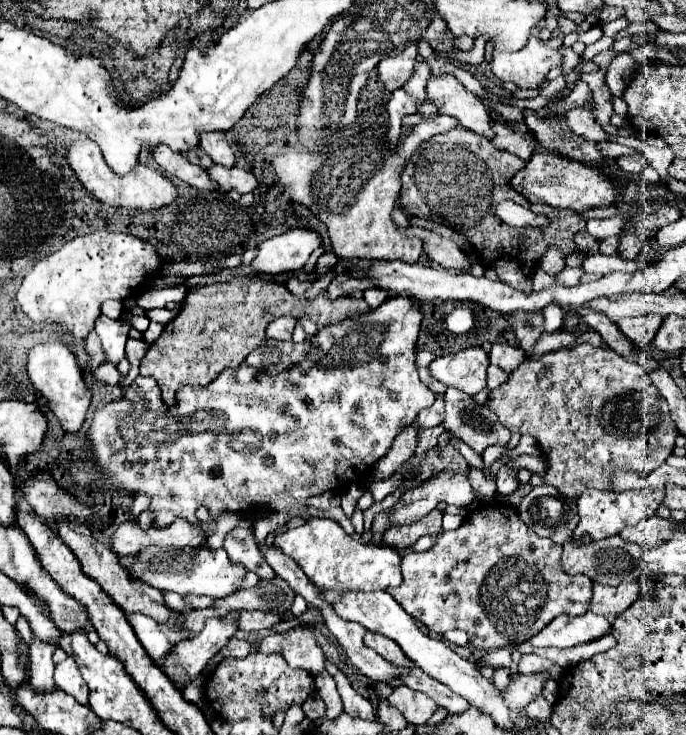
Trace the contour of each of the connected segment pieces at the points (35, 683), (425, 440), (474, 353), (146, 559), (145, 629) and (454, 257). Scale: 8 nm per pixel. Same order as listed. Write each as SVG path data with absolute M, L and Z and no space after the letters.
M32 637L30 643L30 679L32 687L50 693L54 685L54 663L52 663L52 653L56 645L50 641L38 641L38 637Z
M444 425L432 427L432 429L424 429L420 433L420 443L416 447L416 453L426 453L428 449L432 449L434 445L438 445L438 437L444 433Z
M470 347L452 355L436 357L428 371L446 387L456 387L464 393L476 395L486 387L486 369L490 365L488 353L480 347Z
M150 547L138 553L138 561L132 565L130 575L134 579L140 579L160 591L174 591L180 595L194 593L194 595L206 595L206 597L228 597L230 593L238 591L244 577L246 567L232 563L228 559L228 553L224 549L210 551L210 549L170 549L170 547Z
M130 613L130 615L126 615L126 619L128 619L130 627L134 629L138 641L146 649L146 653L156 663L172 649L168 637L160 631L160 627L158 627L158 623L154 619L150 619L146 615L138 615L138 613Z
M408 227L408 229L404 229L404 233L410 235L410 237L422 239L424 253L432 261L440 263L442 267L446 267L446 269L458 269L458 271L466 271L470 267L466 253L454 241L438 237L436 233L430 233L430 231L418 229L418 227Z

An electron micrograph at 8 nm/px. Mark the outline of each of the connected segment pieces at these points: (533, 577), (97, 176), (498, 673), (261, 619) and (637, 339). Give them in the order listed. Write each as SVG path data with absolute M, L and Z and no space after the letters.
M488 503L488 505L480 505L478 509L474 509L464 521L462 525L456 529L456 531L444 531L438 539L438 543L424 551L424 553L406 553L402 557L402 583L394 589L386 589L386 593L390 593L402 607L408 615L412 615L414 619L422 621L430 631L434 633L446 633L450 629L462 629L470 635L470 643L476 647L476 649L498 649L498 647L514 647L518 643L524 643L528 641L534 633L542 631L554 617L562 615L562 613L568 613L568 615L584 615L588 611L588 601L592 597L592 581L586 577L586 575L568 575L562 565L560 565L560 555L562 555L562 547L556 545L554 541L546 539L546 537L538 537L534 531L530 531L524 521L518 517L518 511L516 507L510 507L510 505L502 505L502 503Z
M78 139L70 145L70 149L66 151L66 161L68 165L76 171L78 181L102 203L112 205L112 207L126 207L126 209L136 209L136 211L150 211L150 209L160 209L166 207L170 203L176 201L178 191L174 187L174 183L162 175L156 169L150 169L148 165L138 163L134 167L132 173L118 177L108 165L106 161L102 161L102 153L98 149L98 145L94 145L94 141L90 139Z
M499 668L494 671L493 681L498 690L503 691L504 689L506 689L506 687L508 687L508 683L510 680L509 675L509 669Z
M244 611L242 617L238 619L238 627L242 631L256 631L258 627L270 629L272 625L276 625L282 619L282 615L278 613L264 613L264 611Z
M648 313L642 317L632 317L632 319L622 319L616 323L620 331L634 343L638 345L650 345L656 331L662 325L662 317L656 313Z

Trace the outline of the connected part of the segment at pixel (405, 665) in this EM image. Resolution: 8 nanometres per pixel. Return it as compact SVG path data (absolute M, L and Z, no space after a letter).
M368 631L364 635L364 643L370 649L374 649L378 655L382 655L388 663L392 663L394 667L398 667L398 669L414 669L416 667L412 661L408 661L408 657L402 653L402 649L400 649L398 643L390 641L390 639L386 639L386 637L378 635L378 633L370 633Z

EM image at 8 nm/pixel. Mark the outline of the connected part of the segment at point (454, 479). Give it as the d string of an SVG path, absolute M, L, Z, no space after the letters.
M442 473L432 481L428 481L424 487L406 491L390 513L388 529L398 525L412 525L420 521L442 501L458 507L474 501L474 491L464 473L454 473L454 475Z

